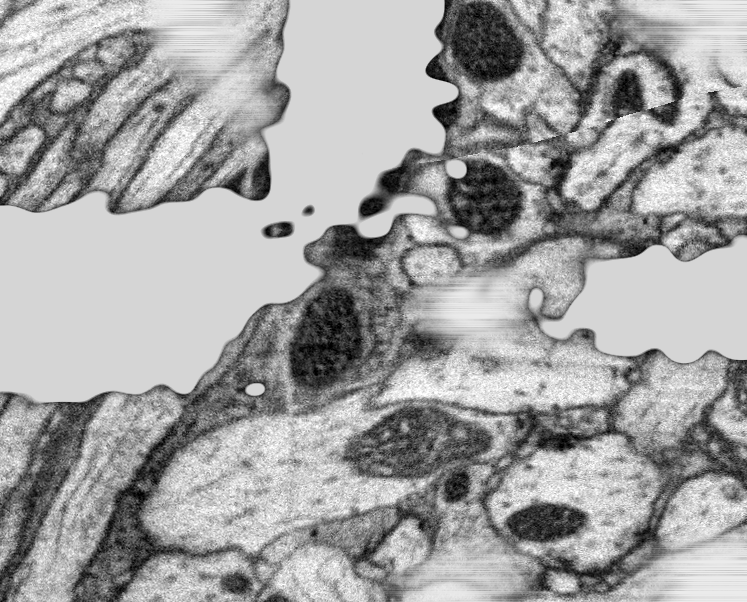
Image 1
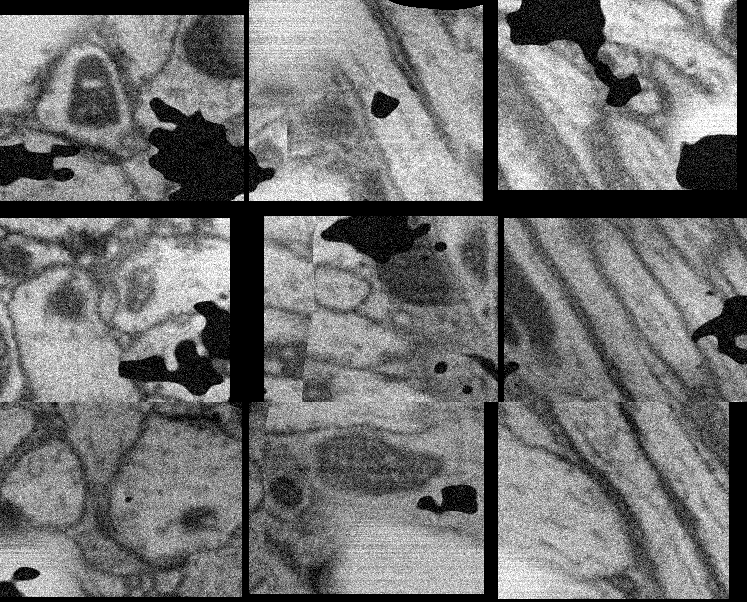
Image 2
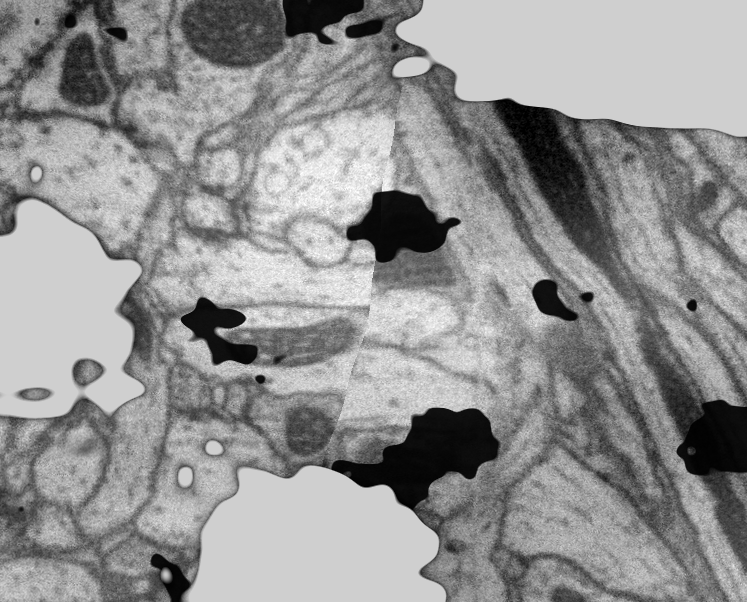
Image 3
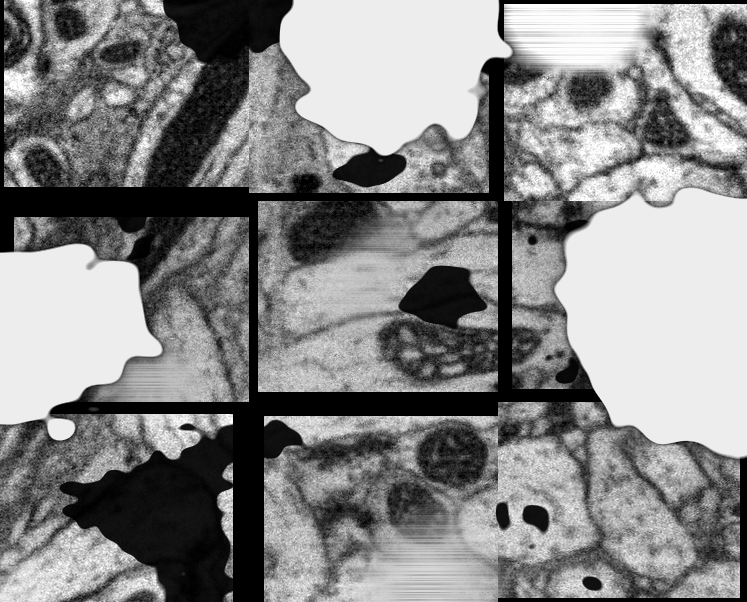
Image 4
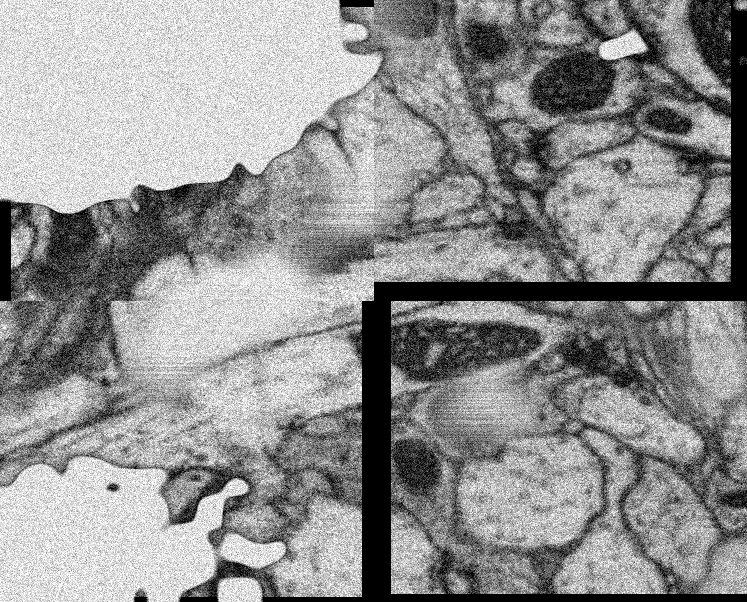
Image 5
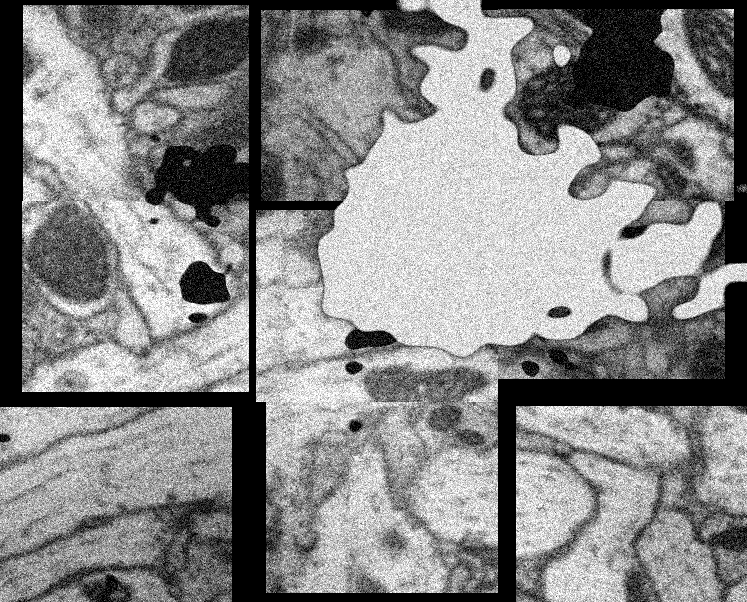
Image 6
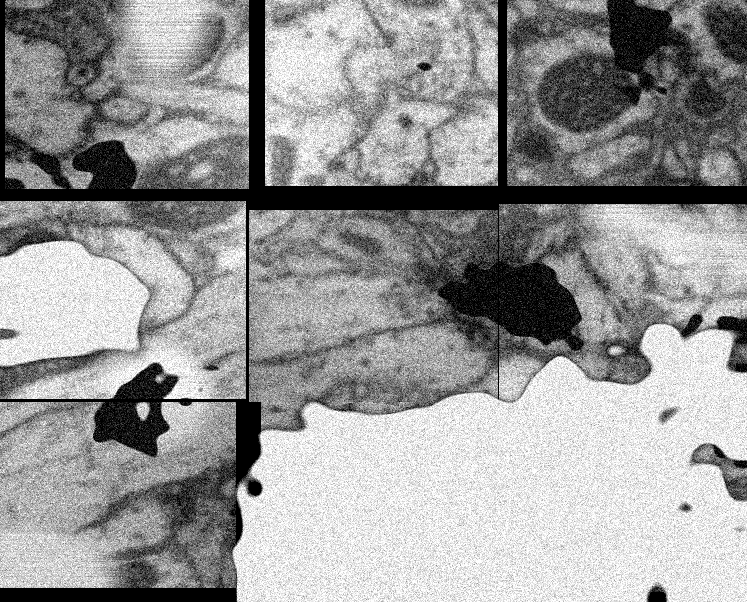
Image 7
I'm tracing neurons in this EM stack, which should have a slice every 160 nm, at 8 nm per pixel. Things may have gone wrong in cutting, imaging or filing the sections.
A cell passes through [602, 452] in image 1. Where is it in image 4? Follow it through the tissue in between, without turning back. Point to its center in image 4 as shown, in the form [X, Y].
[527, 500]

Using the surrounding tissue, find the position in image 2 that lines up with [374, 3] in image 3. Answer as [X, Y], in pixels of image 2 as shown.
[355, 39]

